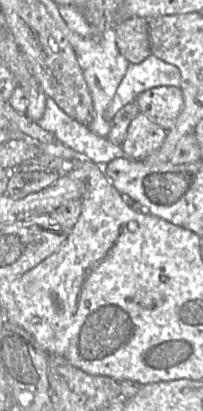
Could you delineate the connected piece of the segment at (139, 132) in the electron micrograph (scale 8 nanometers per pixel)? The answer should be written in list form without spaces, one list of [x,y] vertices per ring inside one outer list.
[[[139,112],[131,121],[122,148],[131,159],[144,159],[163,144],[167,131]]]

